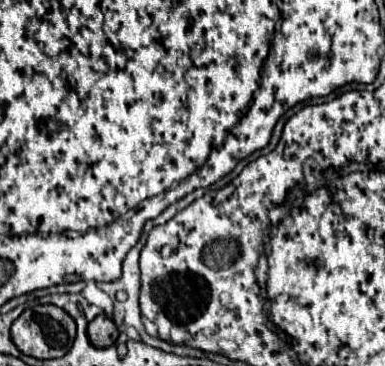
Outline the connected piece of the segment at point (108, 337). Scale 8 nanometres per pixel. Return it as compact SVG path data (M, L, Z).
M98 315L94 321L90 321L88 325L88 339L94 347L98 349L104 349L104 347L110 347L116 343L120 331L118 327L114 325L114 321L106 315Z

